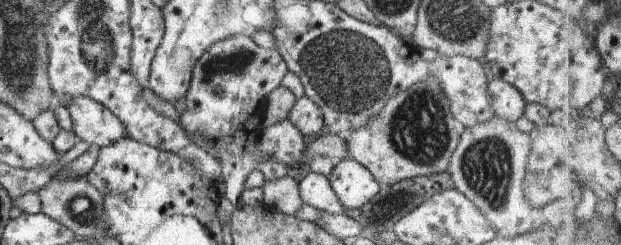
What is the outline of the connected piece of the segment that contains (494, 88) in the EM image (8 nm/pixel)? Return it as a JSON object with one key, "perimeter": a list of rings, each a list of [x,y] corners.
{"perimeter":[[[494,78],[487,89],[494,116],[515,123],[525,113],[527,101],[514,85]]]}

